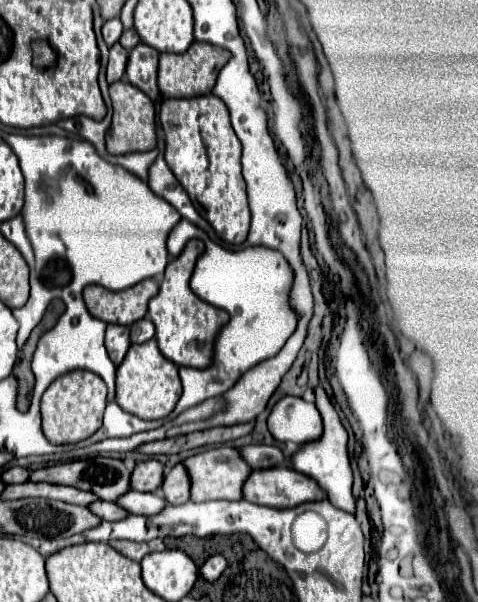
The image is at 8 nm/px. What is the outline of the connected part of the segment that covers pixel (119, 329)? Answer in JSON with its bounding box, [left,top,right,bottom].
[106,324,130,366]

